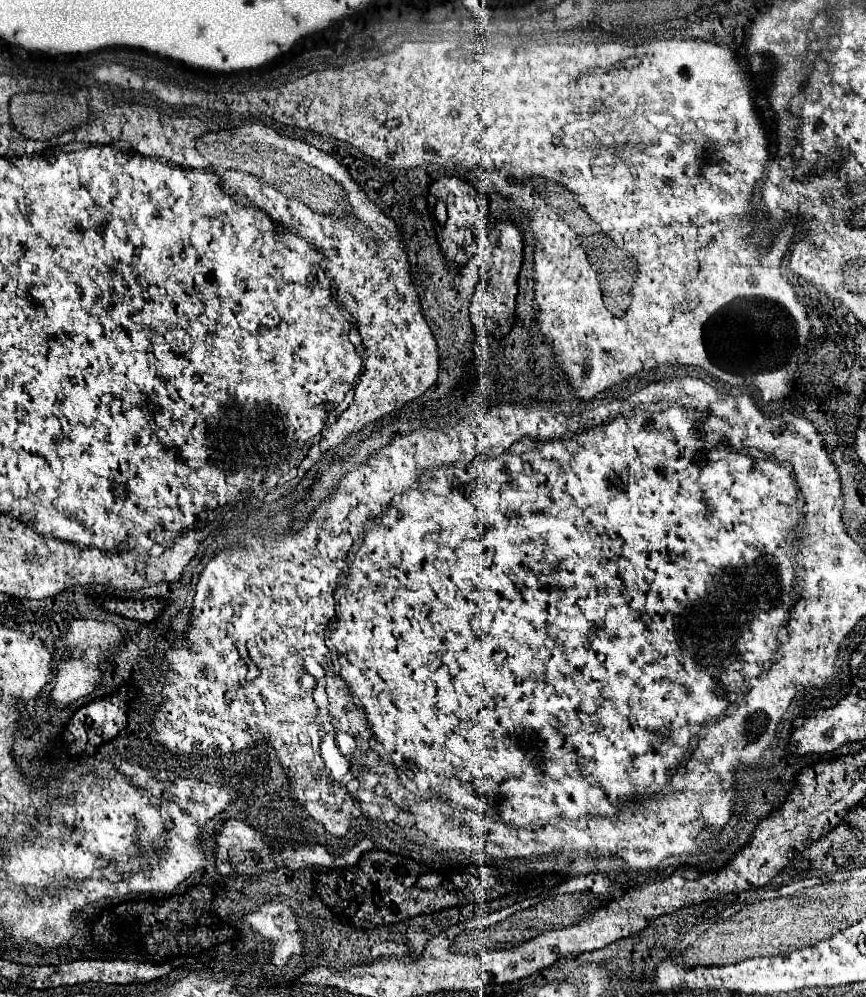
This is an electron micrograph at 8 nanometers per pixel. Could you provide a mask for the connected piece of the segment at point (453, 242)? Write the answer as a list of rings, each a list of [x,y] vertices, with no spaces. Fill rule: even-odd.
[[[441,177],[431,183],[429,191],[433,191],[439,199],[445,199],[447,219],[445,219],[445,225],[439,235],[439,239],[445,239],[445,243],[441,243],[441,251],[445,253],[445,257],[451,263],[463,265],[463,263],[467,263],[467,259],[471,255],[477,253],[477,249],[479,249],[477,241],[479,241],[479,237],[483,237],[487,233],[489,203],[471,183],[467,183],[459,177]]]

